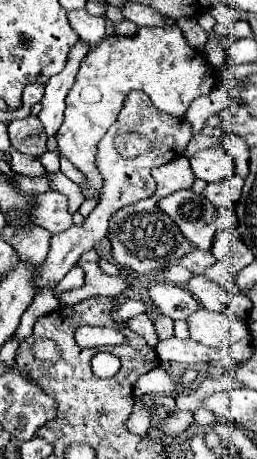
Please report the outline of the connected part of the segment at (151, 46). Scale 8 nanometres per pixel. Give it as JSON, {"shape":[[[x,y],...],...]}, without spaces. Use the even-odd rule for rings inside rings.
{"shape":[[[168,18],[168,26],[138,28],[136,36],[106,36],[100,44],[92,46],[84,56],[76,82],[66,96],[64,124],[60,126],[56,140],[58,152],[66,156],[88,176],[88,186],[80,186],[86,198],[98,200],[98,188],[102,188],[102,176],[98,176],[94,158],[96,146],[106,130],[116,122],[122,102],[130,90],[142,90],[150,98],[184,98],[188,110],[190,102],[198,96],[206,96],[216,86],[216,74],[208,66],[202,52],[188,46],[178,24]]]}

